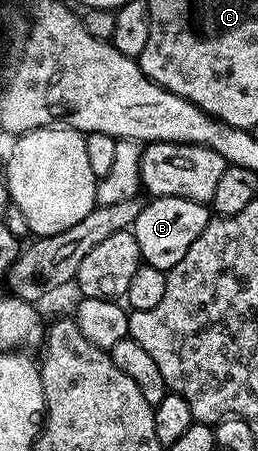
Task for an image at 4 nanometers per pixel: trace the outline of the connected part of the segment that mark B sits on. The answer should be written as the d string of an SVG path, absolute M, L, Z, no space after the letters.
M153 198L142 205L139 216L131 227L139 244L142 263L168 272L187 256L187 248L199 240L199 232L207 228L211 210L206 203L182 198Z

